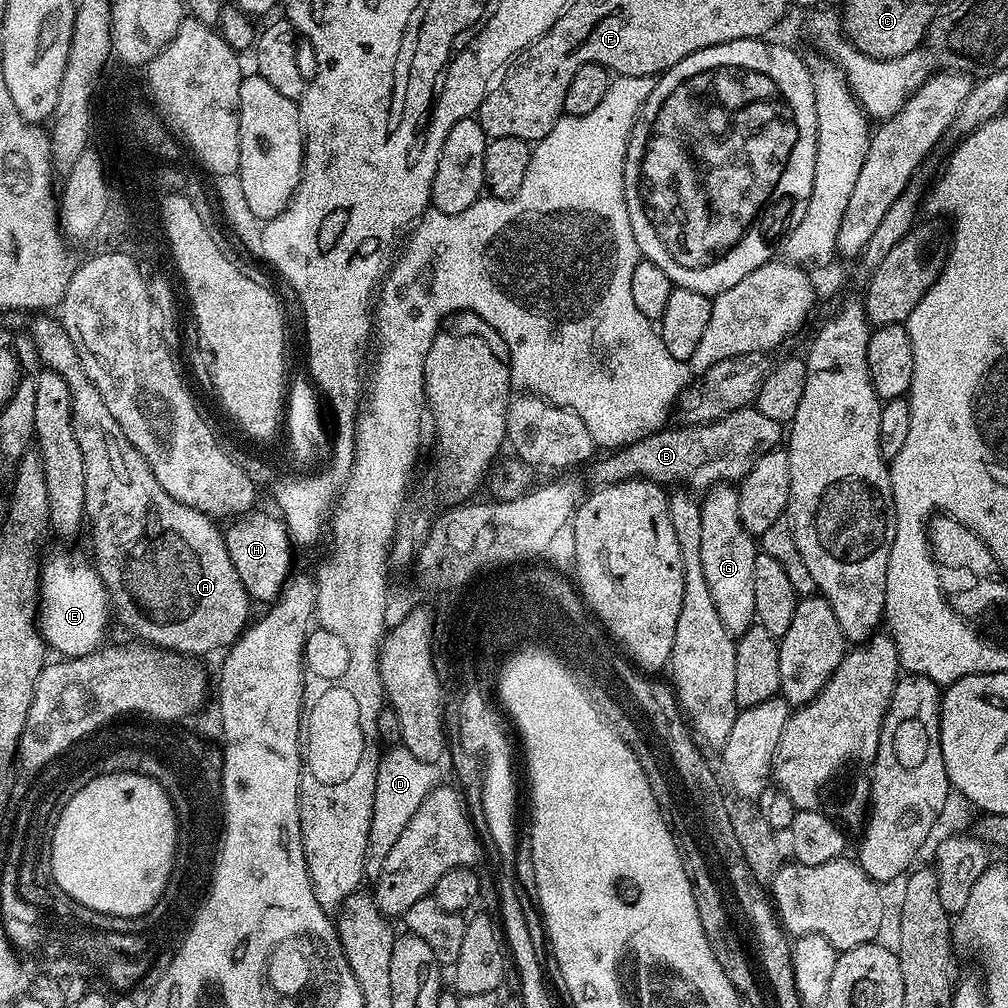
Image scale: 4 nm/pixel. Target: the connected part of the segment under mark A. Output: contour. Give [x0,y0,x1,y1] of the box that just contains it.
[30,314,250,658]

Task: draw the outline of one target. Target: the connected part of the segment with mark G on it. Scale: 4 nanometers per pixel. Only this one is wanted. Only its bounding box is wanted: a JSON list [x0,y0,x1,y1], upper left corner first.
[700,484,758,638]

